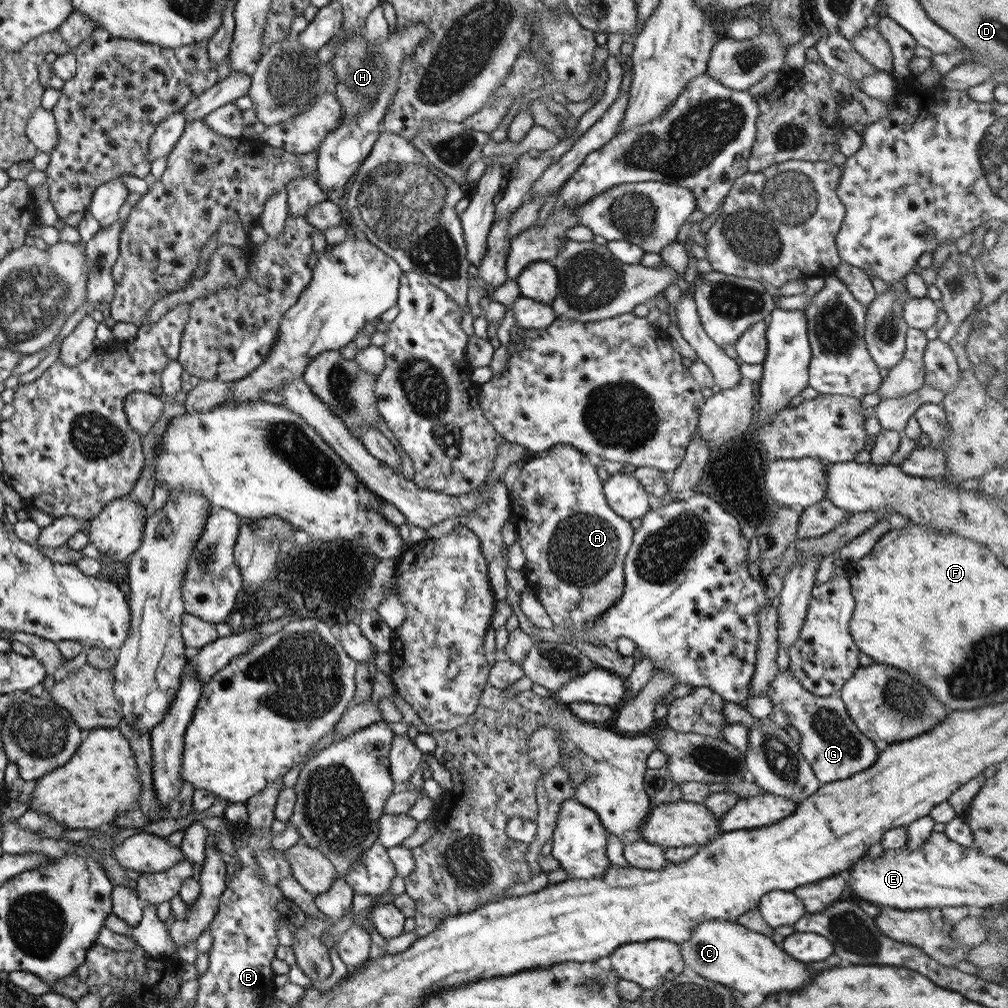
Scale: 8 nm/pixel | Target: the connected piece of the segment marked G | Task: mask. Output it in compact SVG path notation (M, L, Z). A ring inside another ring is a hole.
M777 672L773 681L762 692L762 696L767 697L783 714L785 714L789 724L797 730L799 734L798 749L811 767L815 778L823 783L830 783L834 780L843 780L848 776L854 775L856 772L861 772L869 768L877 758L878 750L872 740L869 740L864 734L859 732L859 729L854 725L854 722L849 718L844 704L839 695L829 695L825 697L814 696L808 690L805 690L793 673Z

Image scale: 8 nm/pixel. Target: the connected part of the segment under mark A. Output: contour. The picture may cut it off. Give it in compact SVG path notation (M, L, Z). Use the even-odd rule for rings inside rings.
M556 444L553 448L538 454L535 458L529 460L521 470L519 476L513 482L510 498L510 516L509 520L514 523L517 530L517 542L521 548L521 552L525 558L522 565L521 574L524 575L526 586L529 587L533 594L539 599L552 624L564 629L564 632L570 636L575 636L574 632L578 631L584 622L593 622L602 612L605 612L615 601L622 595L624 576L623 576L623 559L629 550L634 534L630 522L617 516L605 502L602 481L597 475L595 466L591 466L587 456L583 455L579 450L565 446L566 444Z

